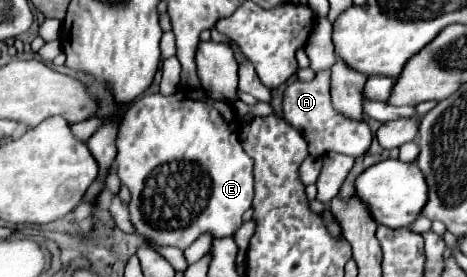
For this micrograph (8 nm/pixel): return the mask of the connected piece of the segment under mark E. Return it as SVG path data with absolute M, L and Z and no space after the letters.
M180 88L172 96L152 94L138 98L124 114L118 132L118 178L128 186L132 194L130 216L140 236L156 242L186 250L202 232L210 232L214 238L234 236L242 224L244 212L254 200L254 160L244 152L240 140L240 118L228 102L210 100L202 88Z

